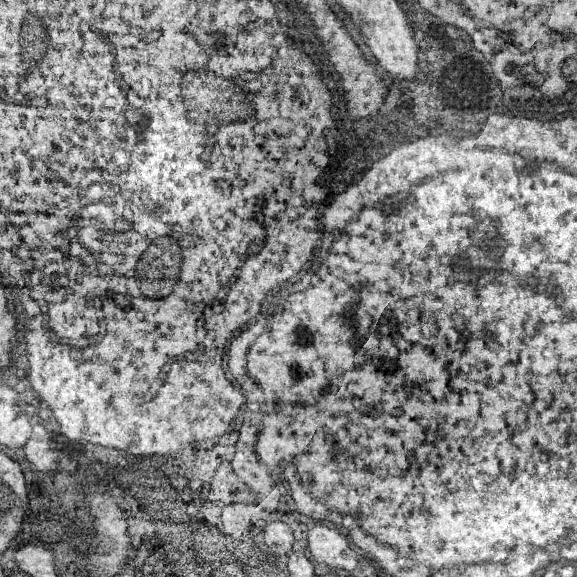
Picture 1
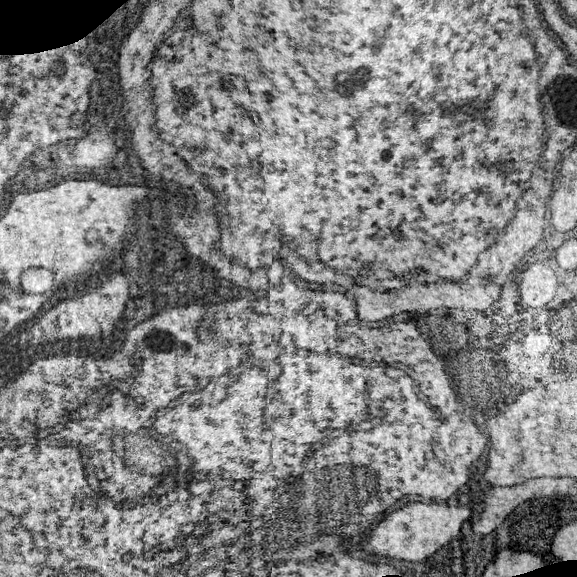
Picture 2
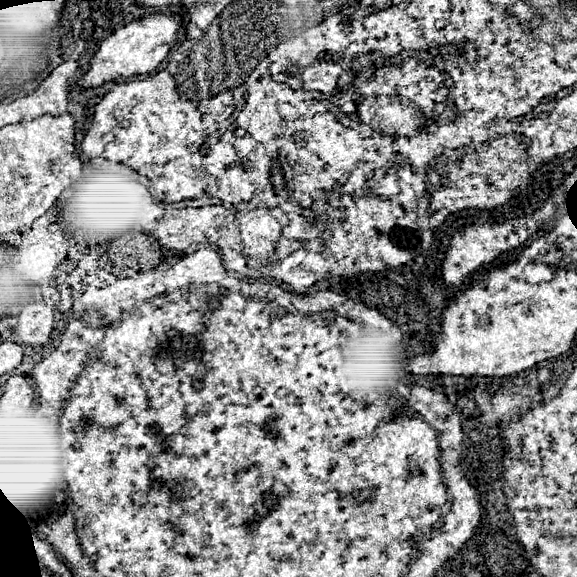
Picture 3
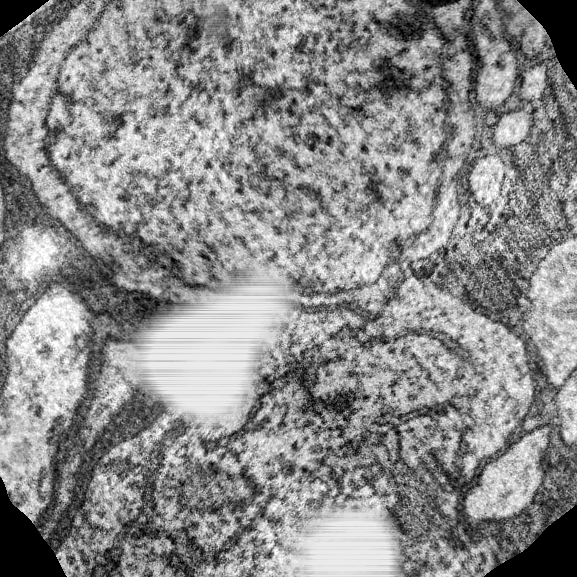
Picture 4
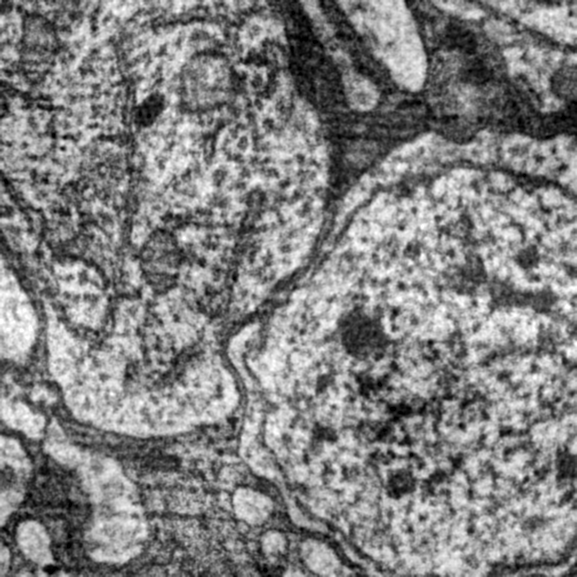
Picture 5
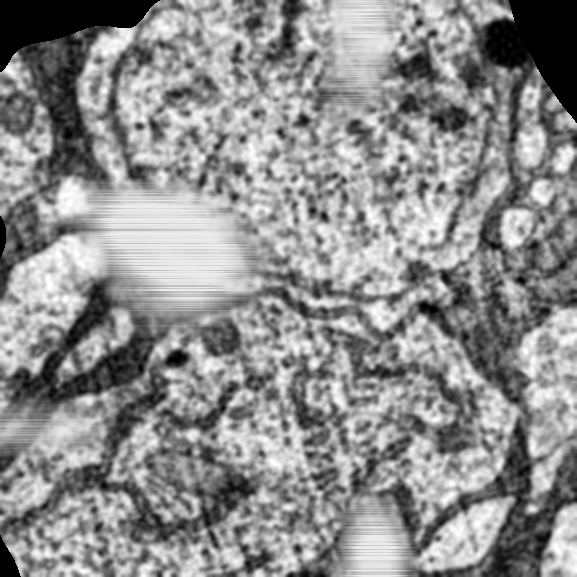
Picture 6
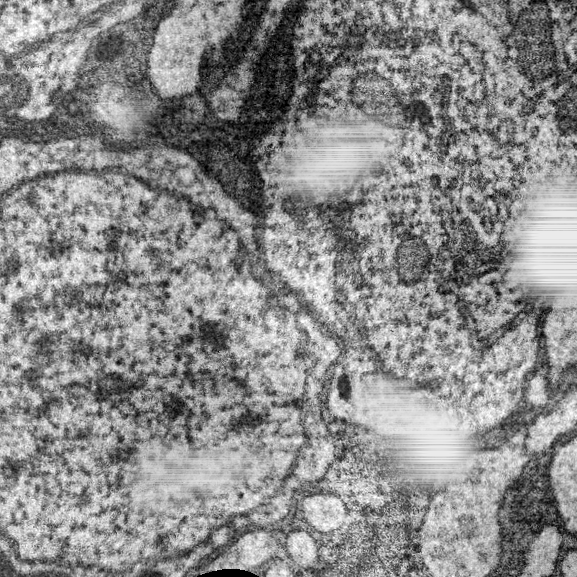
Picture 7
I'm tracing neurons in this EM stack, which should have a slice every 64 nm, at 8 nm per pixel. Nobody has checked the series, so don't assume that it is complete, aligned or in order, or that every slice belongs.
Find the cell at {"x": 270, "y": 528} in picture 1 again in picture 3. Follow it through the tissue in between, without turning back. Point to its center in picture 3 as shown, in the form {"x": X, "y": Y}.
{"x": 8, "y": 356}

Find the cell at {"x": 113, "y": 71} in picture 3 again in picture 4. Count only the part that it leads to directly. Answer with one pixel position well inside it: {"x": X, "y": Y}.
{"x": 506, "y": 487}

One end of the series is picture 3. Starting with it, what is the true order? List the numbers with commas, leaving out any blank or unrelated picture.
3, 2, 6, 4, 7, 5, 1

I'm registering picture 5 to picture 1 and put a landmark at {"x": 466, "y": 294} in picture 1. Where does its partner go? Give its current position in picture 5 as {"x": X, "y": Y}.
{"x": 464, "y": 310}

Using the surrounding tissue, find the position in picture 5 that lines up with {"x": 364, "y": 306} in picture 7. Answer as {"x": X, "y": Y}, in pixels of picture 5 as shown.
{"x": 201, "y": 312}

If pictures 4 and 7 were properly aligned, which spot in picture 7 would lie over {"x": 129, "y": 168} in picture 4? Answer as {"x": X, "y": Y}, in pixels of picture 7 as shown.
{"x": 103, "y": 238}

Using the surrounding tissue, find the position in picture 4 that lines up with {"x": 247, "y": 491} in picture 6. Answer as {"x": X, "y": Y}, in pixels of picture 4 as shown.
{"x": 290, "y": 486}

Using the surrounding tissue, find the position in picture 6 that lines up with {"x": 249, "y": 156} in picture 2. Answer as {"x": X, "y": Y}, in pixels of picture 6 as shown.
{"x": 224, "y": 170}

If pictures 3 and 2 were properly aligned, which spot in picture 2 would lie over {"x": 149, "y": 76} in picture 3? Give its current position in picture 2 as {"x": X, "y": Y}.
{"x": 413, "y": 495}

